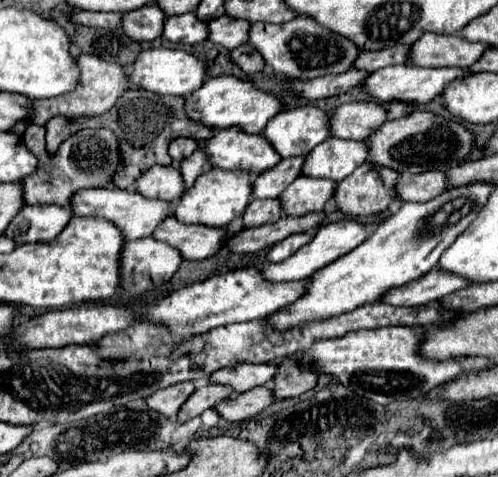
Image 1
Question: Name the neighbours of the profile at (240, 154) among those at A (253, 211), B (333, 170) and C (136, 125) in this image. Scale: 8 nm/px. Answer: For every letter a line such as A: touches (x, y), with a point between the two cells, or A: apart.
A: apart
B: apart
C: touches (209, 138)

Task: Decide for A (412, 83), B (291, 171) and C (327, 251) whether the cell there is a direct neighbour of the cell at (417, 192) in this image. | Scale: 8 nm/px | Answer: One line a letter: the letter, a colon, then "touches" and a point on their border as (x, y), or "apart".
A: apart
B: apart
C: apart

